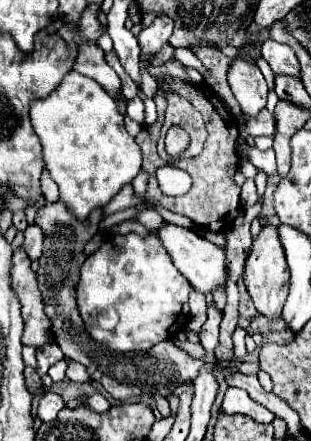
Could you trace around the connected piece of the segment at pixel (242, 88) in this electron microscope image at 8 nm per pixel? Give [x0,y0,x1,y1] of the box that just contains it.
[227,57,267,117]

